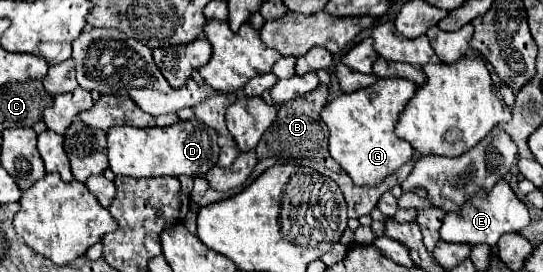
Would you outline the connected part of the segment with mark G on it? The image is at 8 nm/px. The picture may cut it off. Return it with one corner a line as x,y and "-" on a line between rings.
399,77
379,79
375,85
371,85
367,89
359,89
355,93
343,93
323,107
321,119
325,121
325,125
329,129
329,153
341,165
341,169
351,177
351,181
355,185
359,185
359,187
379,185
411,159
413,149
411,149
411,145
407,145
407,141
403,141
395,135
395,125
397,125
399,115
403,113
405,105
409,103
409,99
415,95
415,89
417,89
417,85
407,79
399,79

